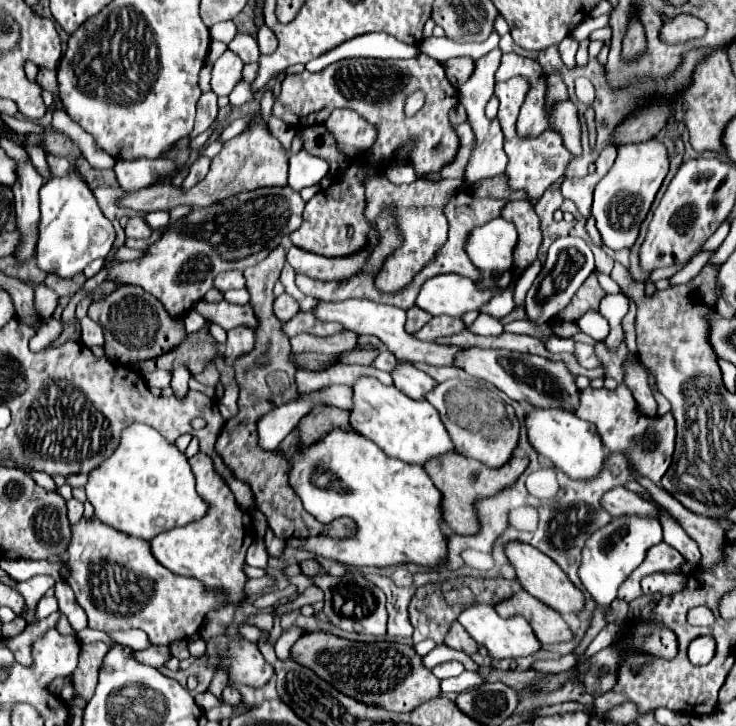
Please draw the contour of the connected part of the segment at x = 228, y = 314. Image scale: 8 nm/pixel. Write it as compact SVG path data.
M199 299L197 305L193 305L193 311L201 313L207 321L219 323L225 331L239 325L249 325L255 329L257 325L257 319L253 317L253 309L249 309L249 305L231 305L227 301L209 303L205 299Z

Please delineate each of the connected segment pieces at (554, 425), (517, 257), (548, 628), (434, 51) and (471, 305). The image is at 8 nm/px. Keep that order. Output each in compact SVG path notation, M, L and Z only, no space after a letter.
M535 409L533 413L527 415L525 423L529 441L537 449L537 453L543 455L547 461L551 461L557 469L567 473L571 479L591 481L605 469L607 453L601 435L587 421L579 419L575 413L563 409Z
M509 201L509 205L503 207L501 217L511 221L517 229L519 239L513 249L513 269L515 273L523 273L537 259L541 245L541 221L535 213L535 207L527 201Z
M521 591L517 597L511 597L509 601L499 603L495 609L501 617L515 617L515 615L525 617L543 645L565 643L575 637L575 633L569 629L569 625L557 611L549 609L547 605L543 605L525 591Z
M493 31L489 38L482 43L457 43L449 37L429 37L429 39L419 43L419 51L427 53L433 59L437 59L439 63L443 63L451 57L463 56L473 57L474 60L478 60L497 47L499 41L500 35L496 31Z
M445 273L431 277L423 283L417 297L417 305L435 317L463 317L467 311L481 311L481 307L487 305L491 297L501 295L503 291L505 287L481 289L469 277Z

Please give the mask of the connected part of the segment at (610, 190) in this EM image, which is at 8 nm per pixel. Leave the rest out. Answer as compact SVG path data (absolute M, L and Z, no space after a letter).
M657 139L645 143L625 143L617 147L617 159L611 171L601 179L595 187L593 199L593 217L597 221L597 229L601 233L603 245L609 249L629 249L639 233L639 225L643 223L655 193L659 191L667 171L669 159L667 149Z

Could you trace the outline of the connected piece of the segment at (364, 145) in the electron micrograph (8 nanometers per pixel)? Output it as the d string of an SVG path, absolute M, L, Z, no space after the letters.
M351 109L333 111L325 121L325 129L335 137L337 149L347 157L355 157L357 153L369 149L377 133L373 125L369 125Z

